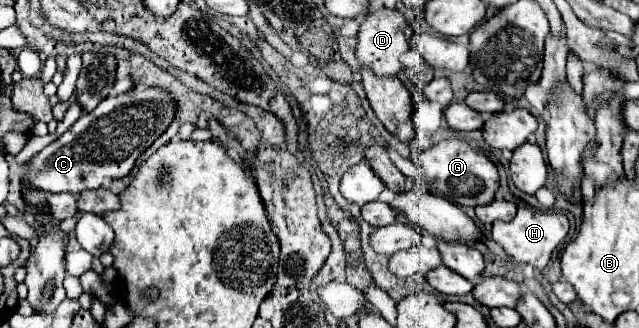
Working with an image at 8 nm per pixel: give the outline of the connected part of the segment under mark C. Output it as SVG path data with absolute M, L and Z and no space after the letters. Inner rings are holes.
M145 87L145 89L131 89L121 95L105 97L93 111L83 113L77 123L65 131L59 139L55 139L51 145L47 145L41 153L37 153L27 165L23 181L29 185L35 185L37 189L43 189L47 193L81 193L85 189L99 189L105 179L123 179L133 169L135 161L141 157L141 153L155 143L157 137L165 133L165 129L171 125L173 117L177 113L177 101L167 89L159 87Z

